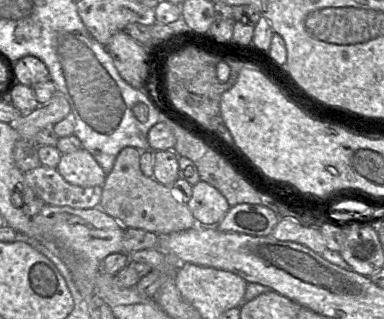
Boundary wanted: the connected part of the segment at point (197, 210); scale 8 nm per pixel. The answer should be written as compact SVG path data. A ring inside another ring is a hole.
M200 180L192 186L192 196L187 207L198 225L216 227L228 212L230 205L218 189Z

